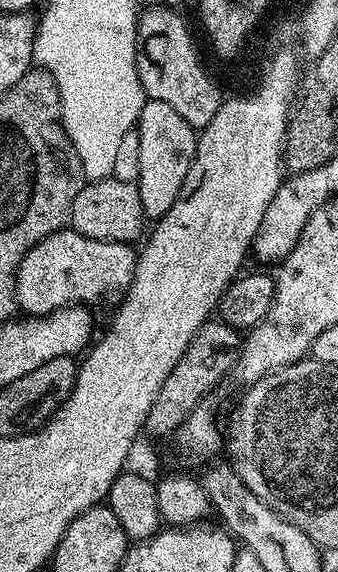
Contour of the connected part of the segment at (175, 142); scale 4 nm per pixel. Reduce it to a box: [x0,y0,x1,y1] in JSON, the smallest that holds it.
[134,98,197,220]

